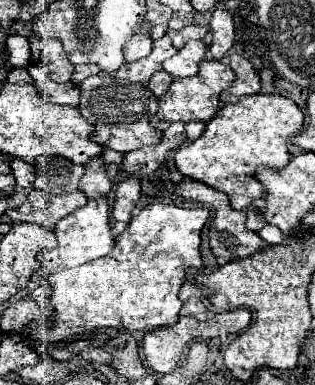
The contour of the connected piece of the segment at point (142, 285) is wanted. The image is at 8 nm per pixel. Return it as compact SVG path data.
M148 204L144 206L136 216L132 216L128 228L116 238L116 244L112 248L112 252L108 256L102 256L100 260L92 260L84 266L78 266L78 268L64 268L64 270L58 270L54 274L48 276L48 282L50 282L50 288L52 288L52 294L50 294L50 320L52 320L52 328L46 330L45 327L30 326L29 338L33 341L40 341L42 343L58 343L62 340L68 340L70 336L74 334L84 334L84 332L92 332L94 328L100 328L100 326L112 326L112 328L128 328L128 330L148 330L148 328L158 328L158 326L168 326L168 324L176 324L178 320L178 312L180 312L180 300L178 300L178 290L186 278L186 274L190 270L196 270L192 268L194 264L190 262L198 262L198 268L202 268L202 258L200 258L200 232L202 232L202 226L206 224L208 220L208 210L206 208L192 208L192 210L184 210L184 208L178 208L178 206L170 206L170 204Z

